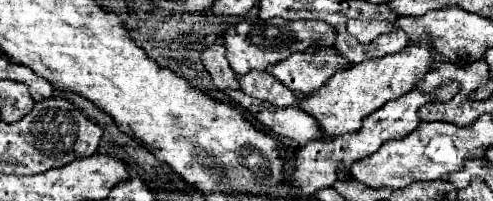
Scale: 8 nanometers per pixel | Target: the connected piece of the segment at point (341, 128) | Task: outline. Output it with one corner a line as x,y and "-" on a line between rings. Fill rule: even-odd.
410,42
398,54
386,54
382,58
366,60
358,66
338,70
326,86
316,90
312,96
302,98
298,106
314,116
324,130
326,136
342,136
350,132
358,132
362,128
362,120
382,108
388,100
400,98
408,94
420,80
424,80
426,72
432,70
434,48
428,42

